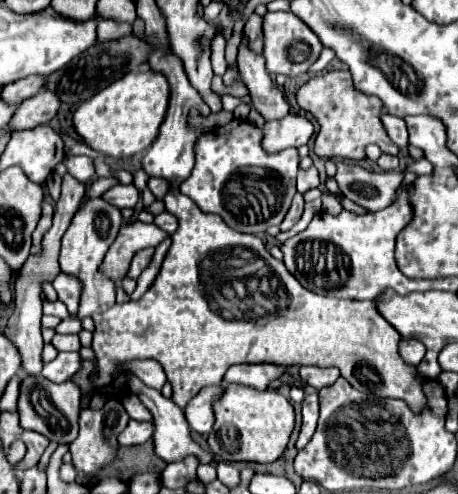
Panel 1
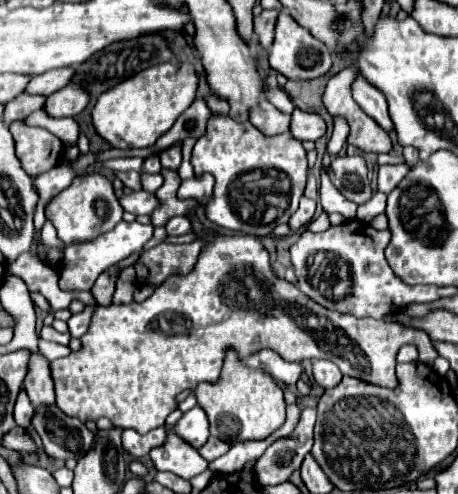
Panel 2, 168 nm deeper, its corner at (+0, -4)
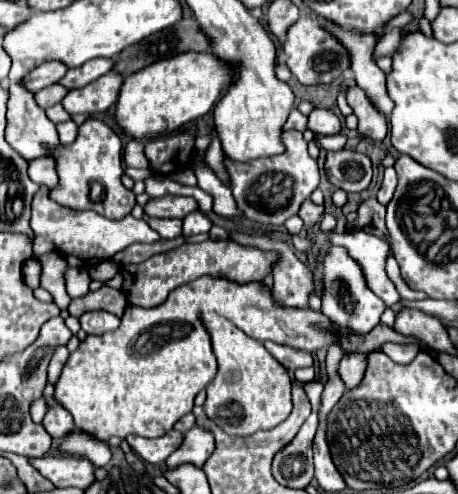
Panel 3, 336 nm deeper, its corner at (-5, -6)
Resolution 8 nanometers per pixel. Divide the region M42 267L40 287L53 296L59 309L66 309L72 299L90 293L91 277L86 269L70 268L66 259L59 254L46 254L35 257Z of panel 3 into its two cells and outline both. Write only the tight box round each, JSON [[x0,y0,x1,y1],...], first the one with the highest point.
[[35,254,72,309],[66,268,91,299]]

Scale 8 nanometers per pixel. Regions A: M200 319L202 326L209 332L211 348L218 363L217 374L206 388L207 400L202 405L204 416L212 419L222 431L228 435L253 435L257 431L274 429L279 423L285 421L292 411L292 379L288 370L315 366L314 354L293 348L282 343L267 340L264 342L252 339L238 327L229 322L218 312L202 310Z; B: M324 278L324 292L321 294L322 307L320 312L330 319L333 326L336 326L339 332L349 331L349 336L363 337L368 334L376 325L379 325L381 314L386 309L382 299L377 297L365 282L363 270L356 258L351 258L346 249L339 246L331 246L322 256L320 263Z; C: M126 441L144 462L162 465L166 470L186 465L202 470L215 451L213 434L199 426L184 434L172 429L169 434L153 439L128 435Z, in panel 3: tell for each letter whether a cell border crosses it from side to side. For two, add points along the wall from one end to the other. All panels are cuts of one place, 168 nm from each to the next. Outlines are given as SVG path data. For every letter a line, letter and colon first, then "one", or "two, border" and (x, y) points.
A: two, border (264, 342), (264, 347), (287, 370)
B: one
C: two, border (184, 434), (181, 444), (162, 465)

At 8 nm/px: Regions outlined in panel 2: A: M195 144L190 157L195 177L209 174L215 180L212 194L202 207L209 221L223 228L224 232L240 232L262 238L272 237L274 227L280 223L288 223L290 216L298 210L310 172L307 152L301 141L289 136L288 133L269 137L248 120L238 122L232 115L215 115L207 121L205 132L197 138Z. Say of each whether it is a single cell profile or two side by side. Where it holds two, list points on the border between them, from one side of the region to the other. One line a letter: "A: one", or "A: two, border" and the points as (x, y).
A: one

